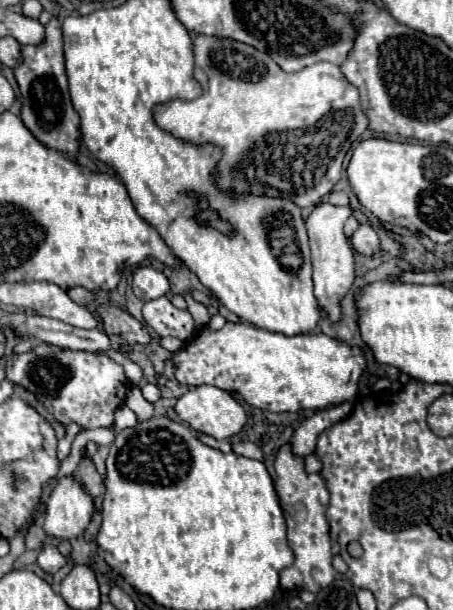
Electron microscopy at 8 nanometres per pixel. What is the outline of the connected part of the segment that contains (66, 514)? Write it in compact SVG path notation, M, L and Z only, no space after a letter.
M73 476L59 478L47 500L45 532L55 538L75 538L89 526L93 514L91 494Z

